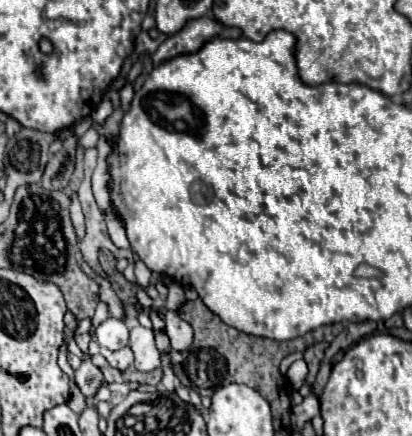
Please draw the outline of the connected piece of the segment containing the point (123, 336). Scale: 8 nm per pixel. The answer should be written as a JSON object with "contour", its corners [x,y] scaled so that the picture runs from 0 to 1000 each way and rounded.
{"contour":[[[262,729],[233,752],[228,775],[248,798],[277,807],[277,803],[291,803],[311,789],[311,752],[296,734]]]}

